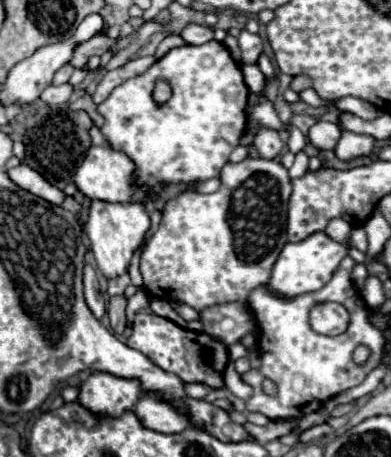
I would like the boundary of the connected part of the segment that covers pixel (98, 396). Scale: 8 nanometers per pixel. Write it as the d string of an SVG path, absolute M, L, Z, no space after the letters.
M94 371L80 389L78 401L90 411L102 415L122 415L140 399L142 385L138 379L116 377L106 371Z

